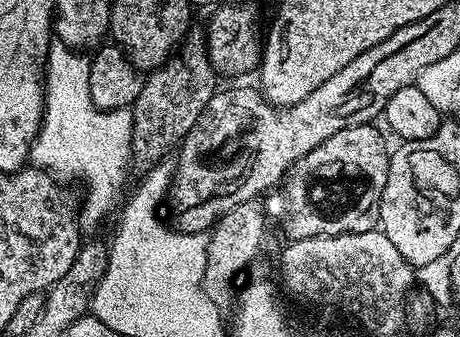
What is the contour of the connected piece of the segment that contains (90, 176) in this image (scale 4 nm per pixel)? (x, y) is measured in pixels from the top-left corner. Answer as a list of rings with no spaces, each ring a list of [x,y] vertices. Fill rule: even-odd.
[[[52,41],[45,67],[43,124],[31,145],[30,156],[34,165],[56,179],[80,178],[87,185],[87,199],[83,206],[81,202],[84,223],[99,222],[114,208],[127,182],[127,169],[133,166],[131,110],[102,110],[91,95],[90,76],[91,60],[86,53]]]

